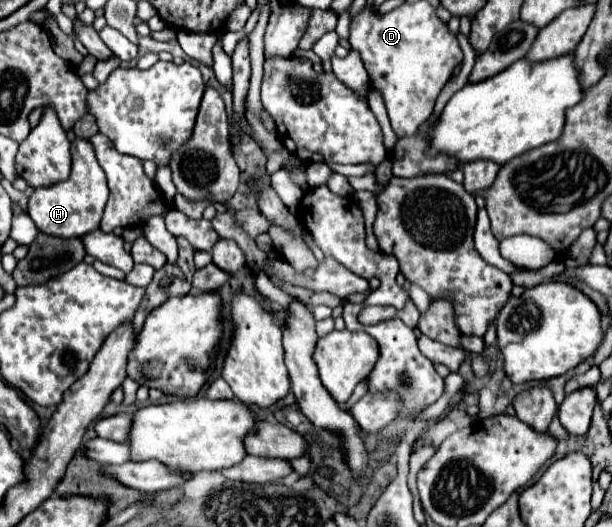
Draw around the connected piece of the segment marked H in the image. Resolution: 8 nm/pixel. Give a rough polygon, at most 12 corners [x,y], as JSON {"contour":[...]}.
{"contour":[[72,141],[72,173],[36,189],[28,215],[60,239],[98,229],[108,185],[92,145]]}

